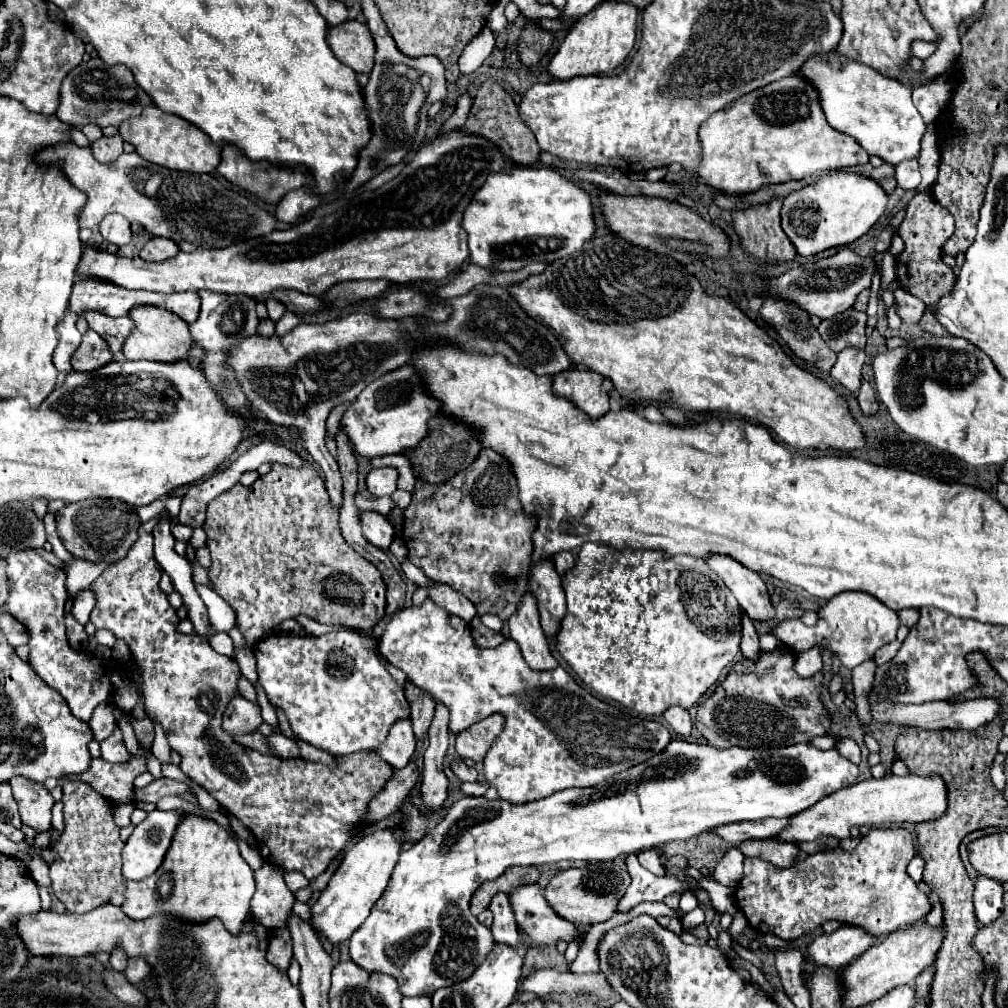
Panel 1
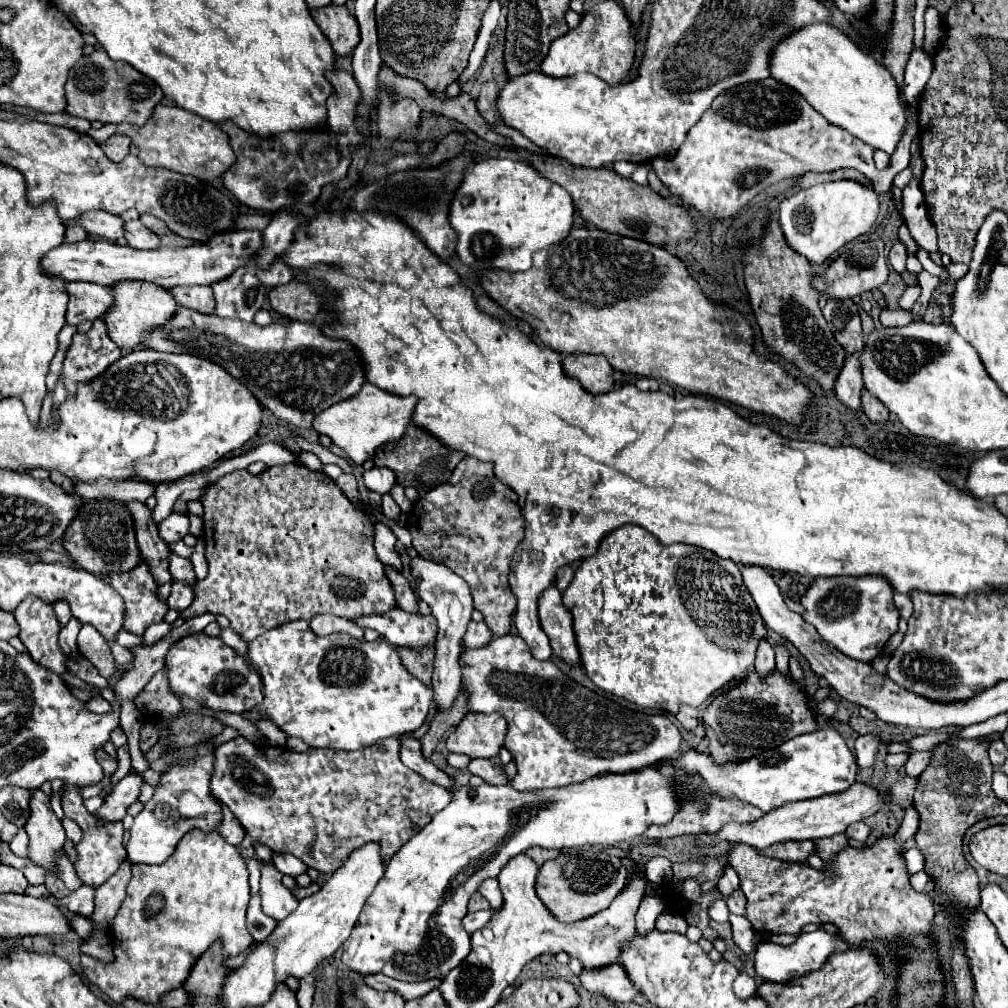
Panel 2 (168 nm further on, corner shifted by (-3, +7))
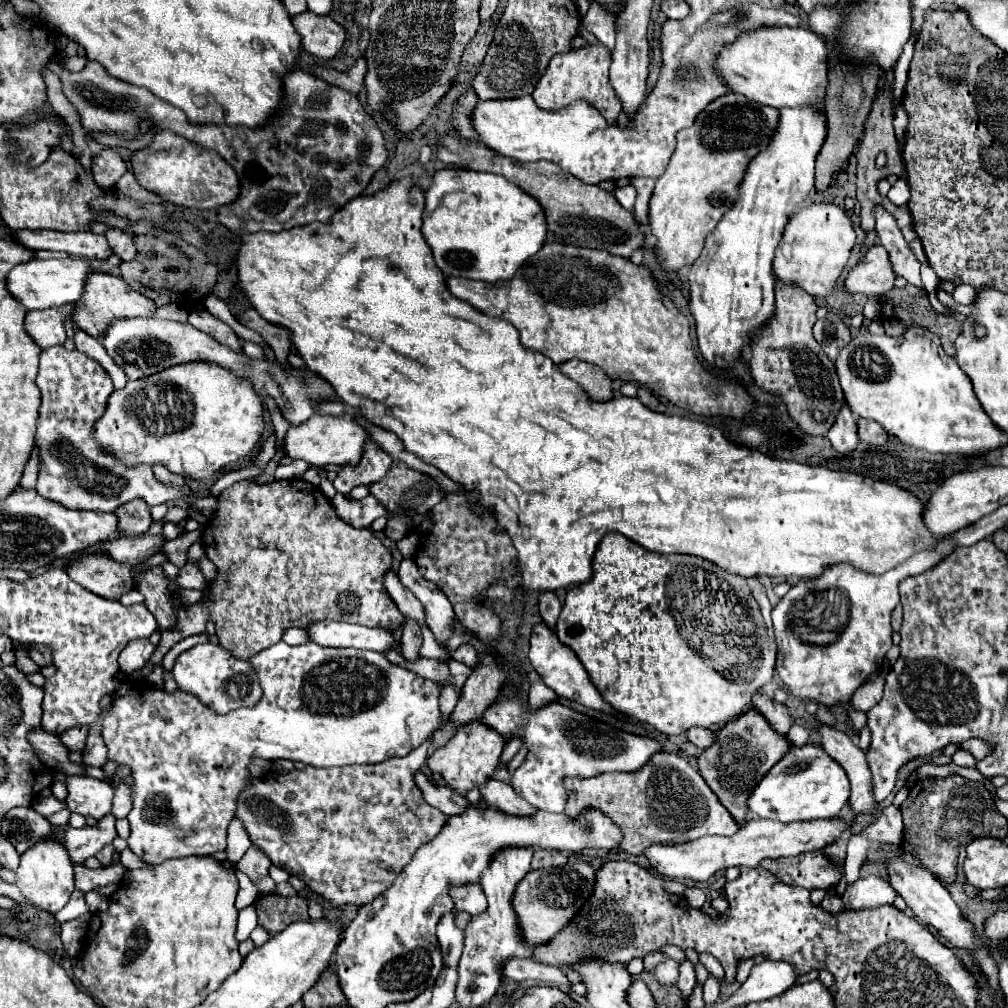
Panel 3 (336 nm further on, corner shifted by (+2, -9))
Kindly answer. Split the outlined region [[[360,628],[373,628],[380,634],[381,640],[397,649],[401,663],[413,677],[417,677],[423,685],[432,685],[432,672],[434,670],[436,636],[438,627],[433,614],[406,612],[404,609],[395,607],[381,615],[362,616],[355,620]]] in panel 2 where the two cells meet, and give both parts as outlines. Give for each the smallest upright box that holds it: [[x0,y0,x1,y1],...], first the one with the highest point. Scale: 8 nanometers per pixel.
[[355,607,438,649],[397,648,434,685]]

